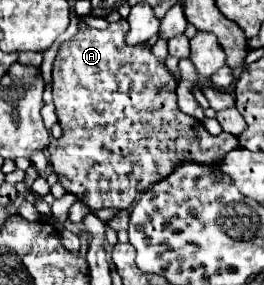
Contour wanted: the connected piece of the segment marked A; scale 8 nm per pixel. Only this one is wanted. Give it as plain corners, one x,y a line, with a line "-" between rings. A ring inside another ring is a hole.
126,20
112,22
106,30
80,30
74,34
74,38
60,46
60,52
54,60
52,94
58,122
64,134
60,140
52,140
52,144
48,144
48,160
54,174
58,174
58,182
90,210
130,208
148,186
164,180
176,164
216,164
220,158
224,158
226,152
238,148
236,136
226,132
212,136
196,118
184,116
184,112
180,112
176,104
174,76
152,56
150,46
128,46
124,42
126,34

